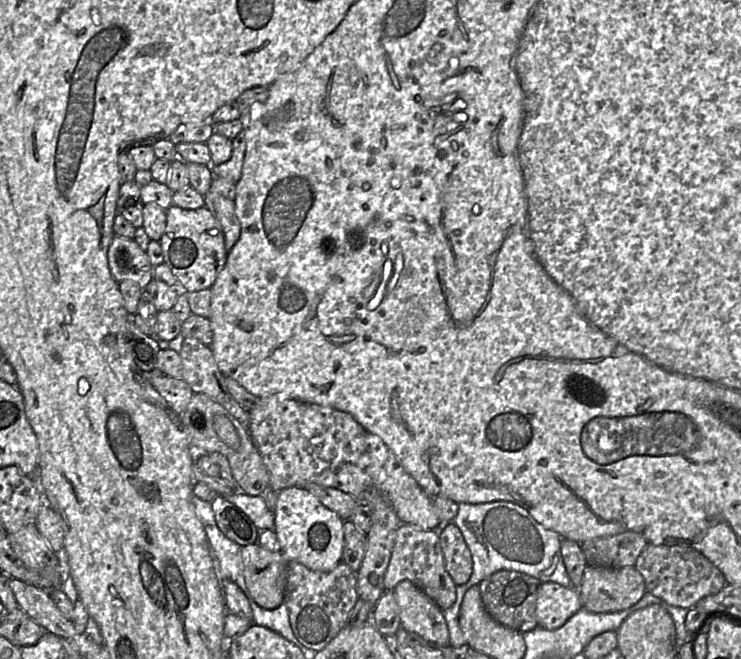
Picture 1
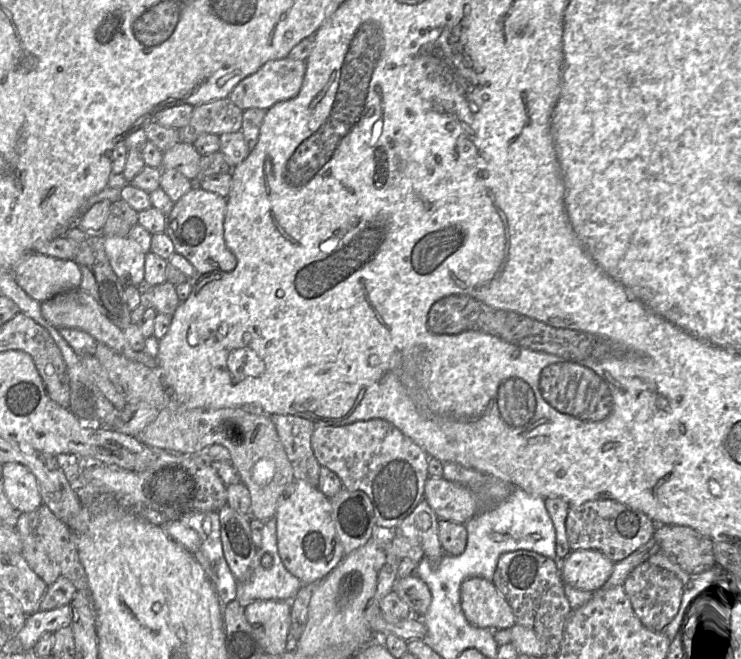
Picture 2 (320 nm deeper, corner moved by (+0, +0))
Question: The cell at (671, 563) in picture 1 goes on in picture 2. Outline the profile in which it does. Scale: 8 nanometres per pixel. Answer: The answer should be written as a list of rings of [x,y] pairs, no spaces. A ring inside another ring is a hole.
[[[657,525],[653,537],[662,551],[689,575],[715,566],[712,541],[687,526]]]

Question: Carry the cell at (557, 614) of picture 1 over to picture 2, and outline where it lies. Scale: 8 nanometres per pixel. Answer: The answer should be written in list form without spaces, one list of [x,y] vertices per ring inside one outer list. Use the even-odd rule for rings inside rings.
[[[576,550],[561,562],[560,575],[564,584],[593,593],[606,584],[613,568],[614,563],[598,551]]]

